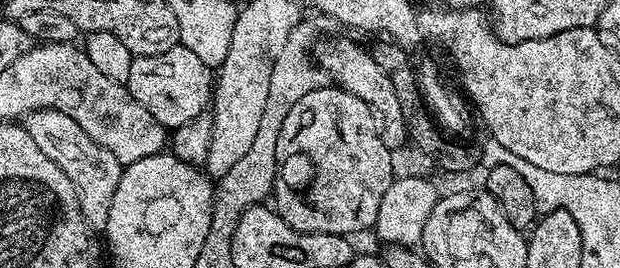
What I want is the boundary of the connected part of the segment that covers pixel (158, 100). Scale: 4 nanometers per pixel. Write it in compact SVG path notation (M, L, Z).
M178 45L167 49L167 53L136 56L127 86L135 101L144 105L152 115L166 117L174 111L178 120L188 121L206 114L213 98L215 75L191 50Z

